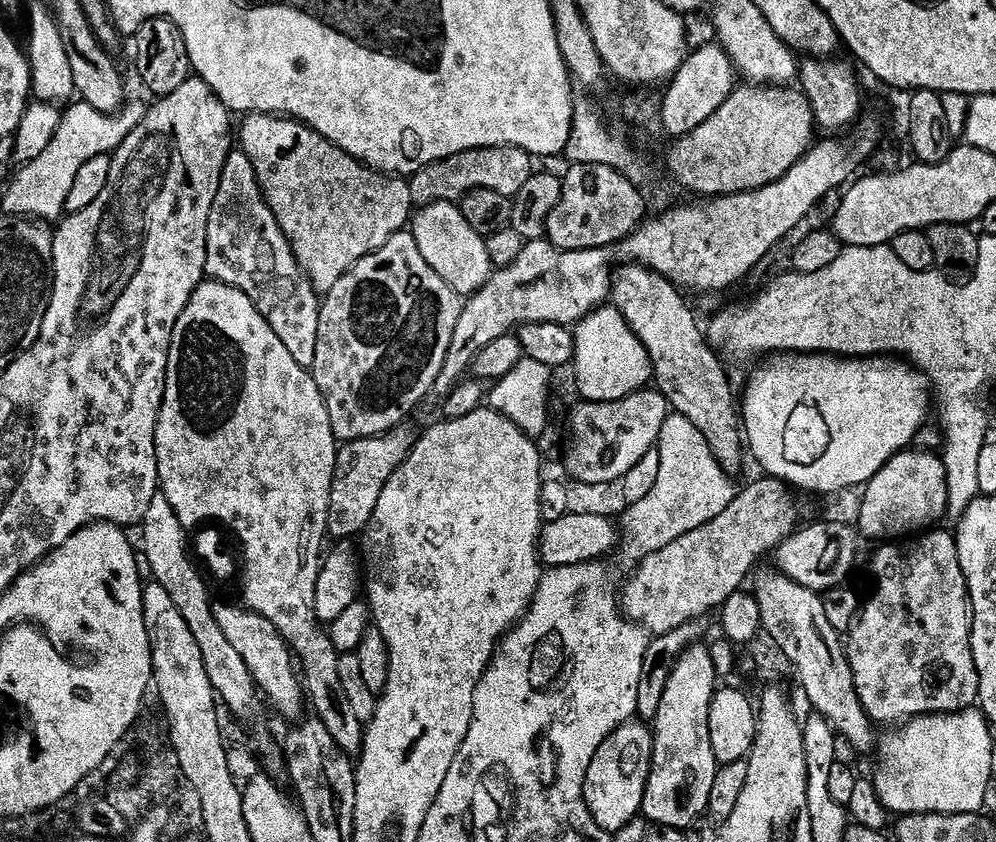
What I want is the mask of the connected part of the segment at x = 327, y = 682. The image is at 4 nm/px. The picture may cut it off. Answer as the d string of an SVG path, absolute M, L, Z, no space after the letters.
M205 279L194 290L186 310L178 318L174 326L172 335L172 345L168 355L168 369L166 370L166 382L164 383L164 401L160 403L160 417L156 423L156 466L160 475L159 491L170 502L174 508L174 514L178 516L178 522L186 530L195 529L203 525L207 516L220 516L220 520L228 520L240 536L244 536L244 548L248 548L248 600L252 600L252 611L258 613L266 622L270 622L280 632L281 638L288 643L292 649L299 667L302 669L302 683L306 693L307 703L311 711L330 730L330 738L338 742L338 746L349 756L359 757L360 747L364 745L365 725L358 722L354 715L350 703L346 700L343 693L341 679L338 678L338 660L341 653L336 651L332 645L332 637L327 631L322 629L321 621L316 619L314 612L314 590L318 582L318 574L322 563L322 553L325 551L326 533L328 530L328 511L330 510L330 490L336 477L336 454L338 451L338 441L334 430L330 426L330 414L324 401L324 392L318 390L318 382L313 378L311 371L298 362L294 362L294 357L290 355L290 350L282 346L282 338L274 334L274 330L262 318L262 314L242 294L240 288L235 288L229 284L223 284L221 280Z

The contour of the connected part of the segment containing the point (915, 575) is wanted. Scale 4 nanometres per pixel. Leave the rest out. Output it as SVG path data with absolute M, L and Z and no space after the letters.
M925 530L919 534L913 535L911 538L901 539L899 542L884 542L879 545L880 548L876 552L876 593L872 596L872 601L863 605L862 611L859 613L858 619L852 625L846 636L846 651L848 661L850 662L850 670L854 674L854 682L856 683L856 693L862 702L862 706L868 711L868 717L877 725L892 724L888 726L896 726L901 722L907 722L916 716L934 716L942 712L963 712L965 708L971 708L980 699L980 679L978 678L978 670L974 666L974 654L972 653L972 603L968 600L968 583L962 574L962 566L958 562L958 550L956 549L956 537L951 531L940 532L941 530Z

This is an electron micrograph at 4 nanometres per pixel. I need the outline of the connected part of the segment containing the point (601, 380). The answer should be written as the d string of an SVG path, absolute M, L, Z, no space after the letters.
M601 306L575 325L576 388L584 402L614 402L641 391L653 379L651 359L626 318L613 306Z

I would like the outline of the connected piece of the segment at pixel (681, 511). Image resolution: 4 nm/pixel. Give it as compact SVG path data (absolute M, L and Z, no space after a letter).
M675 414L668 415L666 422L662 422L658 449L661 454L658 482L655 483L653 490L646 495L646 498L640 502L629 504L618 520L619 527L622 529L618 557L620 556L621 562L628 567L628 570L635 569L641 560L662 550L662 546L670 546L670 542L682 538L682 534L690 534L690 530L698 530L698 526L718 518L718 514L722 514L722 510L726 510L726 506L730 506L730 502L738 491L737 485L732 485L735 484L733 477L722 470L722 466L718 464L706 442L706 438L702 436L702 430L698 430L698 426L694 426L694 422Z

